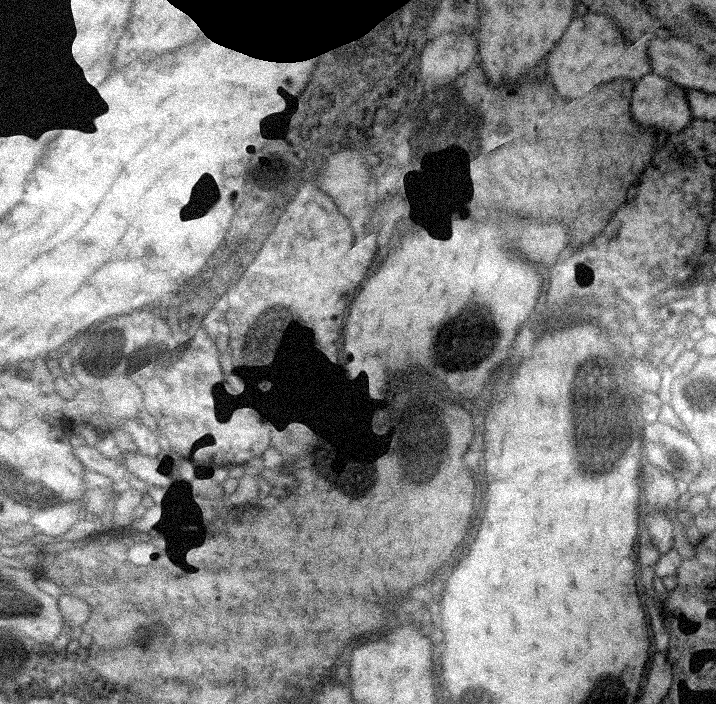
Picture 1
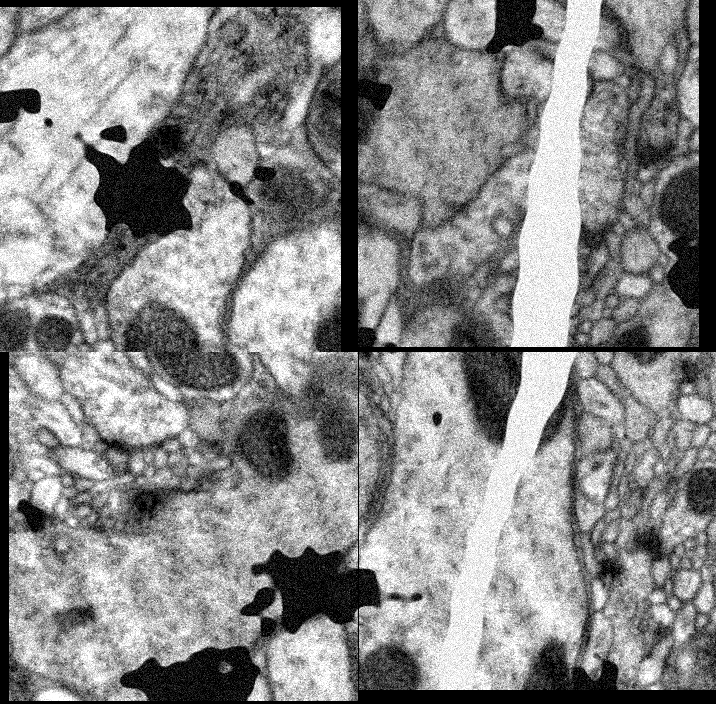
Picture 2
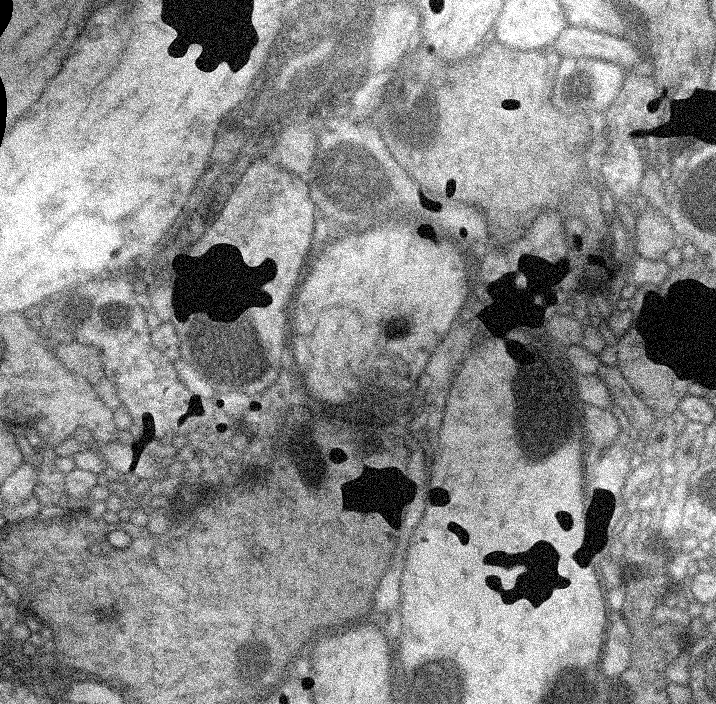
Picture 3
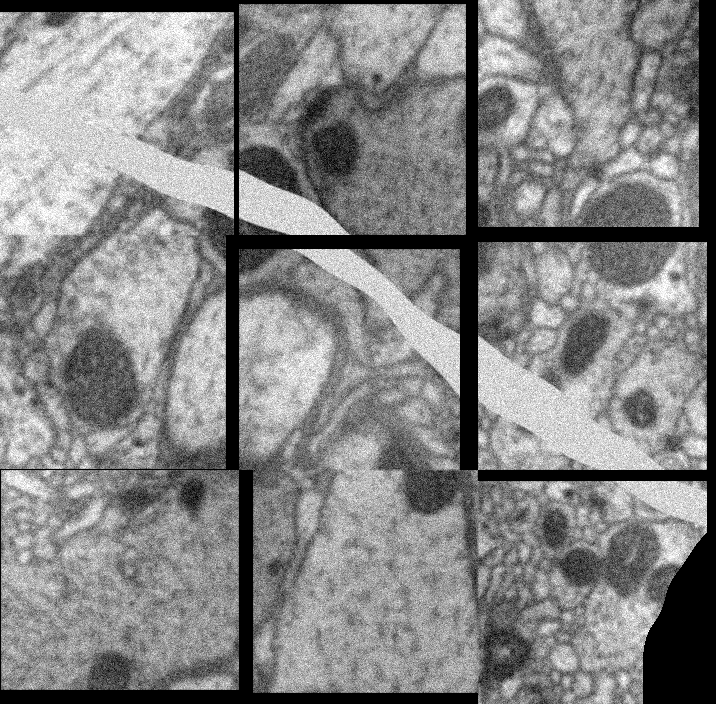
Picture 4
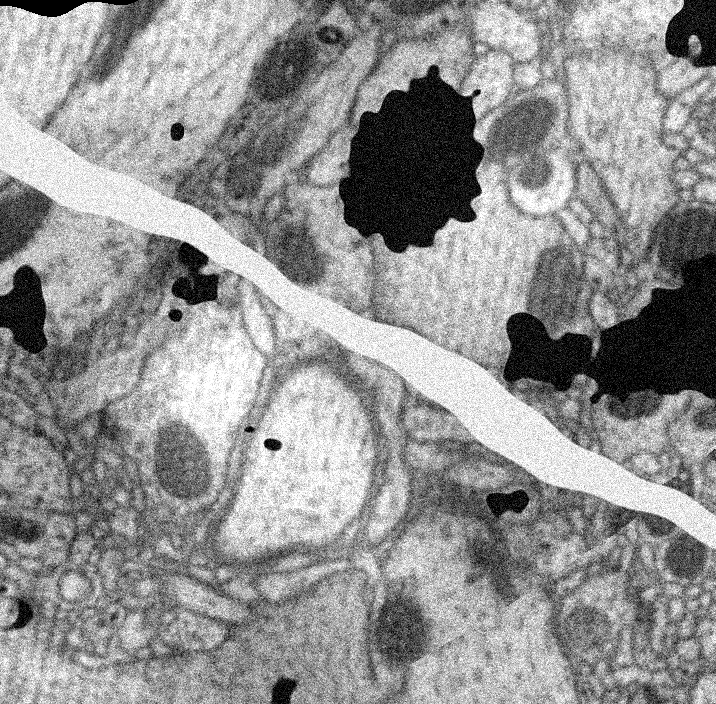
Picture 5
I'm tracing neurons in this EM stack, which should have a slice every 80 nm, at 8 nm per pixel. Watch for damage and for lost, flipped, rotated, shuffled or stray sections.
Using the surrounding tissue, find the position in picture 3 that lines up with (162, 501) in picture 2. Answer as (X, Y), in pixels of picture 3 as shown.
(198, 495)

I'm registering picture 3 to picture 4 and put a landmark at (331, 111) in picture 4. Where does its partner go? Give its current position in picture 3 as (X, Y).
(408, 95)

